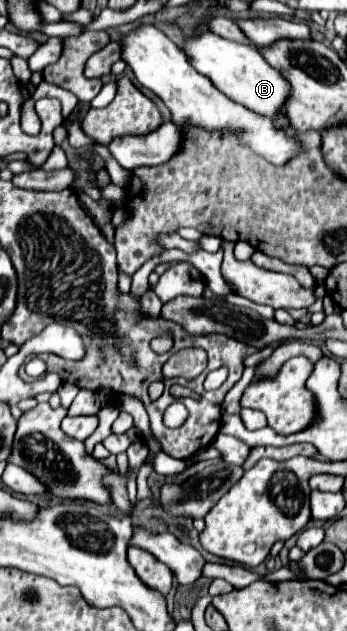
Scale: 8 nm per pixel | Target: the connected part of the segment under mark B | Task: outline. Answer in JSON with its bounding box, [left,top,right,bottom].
[183,33,291,117]

